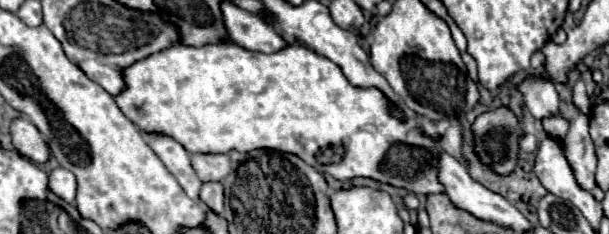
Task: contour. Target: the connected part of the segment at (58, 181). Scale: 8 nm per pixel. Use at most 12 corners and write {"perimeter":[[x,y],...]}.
{"perimeter":[[68,169],[50,173],[50,189],[74,203],[76,177]]}

